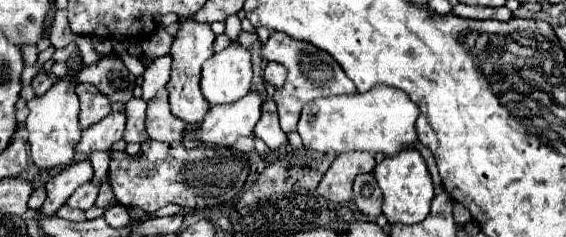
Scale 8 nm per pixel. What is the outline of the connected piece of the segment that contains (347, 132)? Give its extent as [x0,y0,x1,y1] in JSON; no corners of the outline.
[298,85,418,155]

